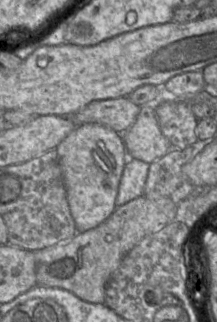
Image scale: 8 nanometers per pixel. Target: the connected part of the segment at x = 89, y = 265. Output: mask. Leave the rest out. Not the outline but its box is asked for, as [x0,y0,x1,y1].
[34,194,177,304]

